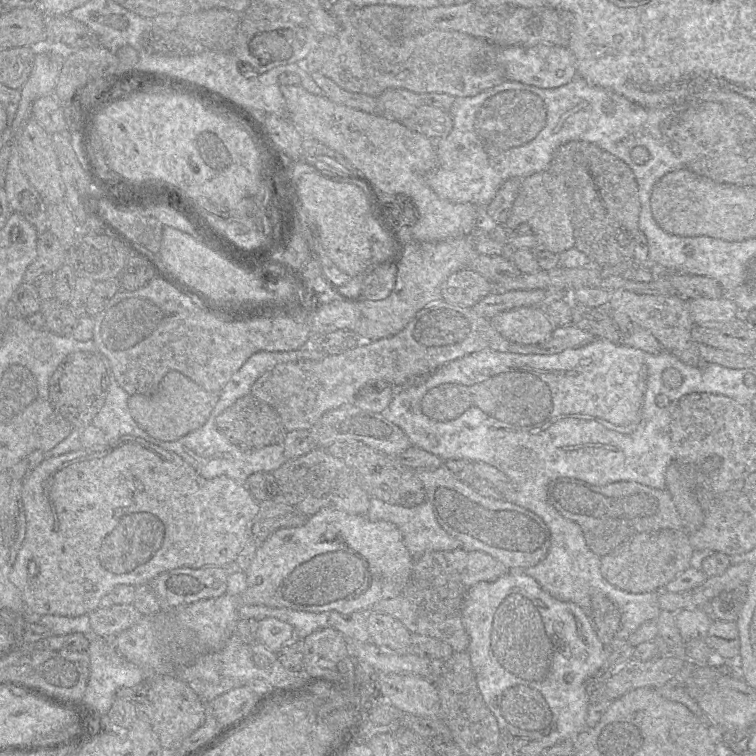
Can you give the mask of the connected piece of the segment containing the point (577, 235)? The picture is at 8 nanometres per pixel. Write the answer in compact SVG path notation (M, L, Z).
M570 141L556 150L546 171L561 177L571 191L574 247L586 254L592 265L599 268L634 262L634 251L639 233L640 201L637 182L629 165L593 143Z

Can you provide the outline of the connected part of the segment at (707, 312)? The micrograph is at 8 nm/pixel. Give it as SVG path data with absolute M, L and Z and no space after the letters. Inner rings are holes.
M724 296L714 300L697 298L687 302L692 320L698 325L725 323L741 316L730 297Z

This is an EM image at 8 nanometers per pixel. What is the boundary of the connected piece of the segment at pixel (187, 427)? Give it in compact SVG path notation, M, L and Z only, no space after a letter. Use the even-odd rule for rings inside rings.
M170 371L154 393L129 396L128 407L135 422L150 436L162 441L174 441L206 423L219 395L204 390L178 371Z

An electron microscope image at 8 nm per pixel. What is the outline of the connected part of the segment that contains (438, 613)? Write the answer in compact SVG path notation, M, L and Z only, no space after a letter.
M461 547L453 551L431 551L414 559L410 580L395 598L375 604L373 611L398 619L411 632L449 644L454 652L467 651L469 635L462 620L465 597L471 587L483 581L495 581L506 575L508 568L487 553L466 551Z

